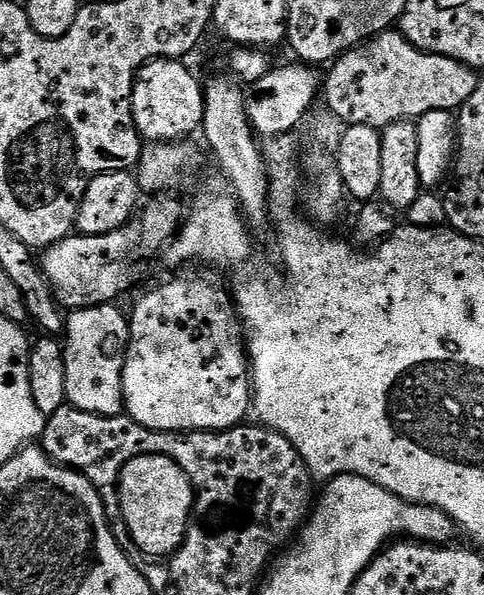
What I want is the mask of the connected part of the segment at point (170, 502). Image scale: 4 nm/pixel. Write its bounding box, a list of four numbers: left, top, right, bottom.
[119,455,195,559]

